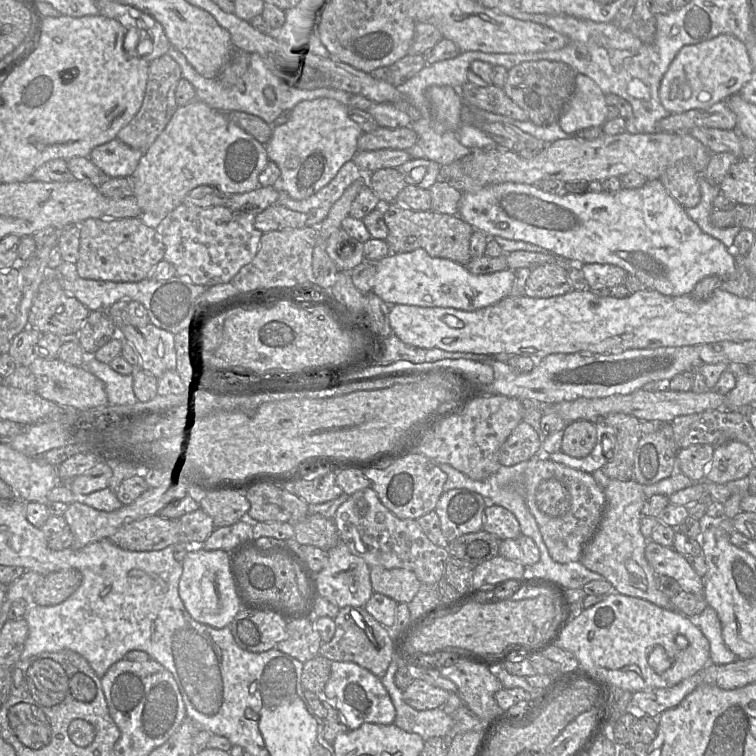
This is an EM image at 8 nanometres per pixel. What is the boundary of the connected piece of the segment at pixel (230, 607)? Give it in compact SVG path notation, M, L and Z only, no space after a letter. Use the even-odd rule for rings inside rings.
M189 548L182 561L179 596L191 617L213 628L230 626L241 610L242 604L231 572L231 554L224 550Z

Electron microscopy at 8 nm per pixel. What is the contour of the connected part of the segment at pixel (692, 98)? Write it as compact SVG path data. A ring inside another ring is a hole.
M721 34L708 41L686 45L679 50L662 77L659 99L670 114L707 109L738 94L750 81L753 73L744 42L730 34Z

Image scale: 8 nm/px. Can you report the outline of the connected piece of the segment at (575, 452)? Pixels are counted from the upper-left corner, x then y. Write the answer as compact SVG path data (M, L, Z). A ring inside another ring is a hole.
M577 420L568 422L564 429L561 451L574 458L587 457L597 442L597 427L594 422Z

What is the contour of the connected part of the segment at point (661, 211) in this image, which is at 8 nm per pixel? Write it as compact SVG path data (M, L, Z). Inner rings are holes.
M659 179L647 180L647 182L640 188L622 188L614 194L608 194L604 191L590 191L582 195L573 195L567 193L563 196L546 193L537 185L518 183L493 184L483 187L479 190L462 192L462 199L459 204L458 215L461 219L469 223L476 230L484 232L490 238L499 236L505 239L532 243L546 249L554 255L560 256L567 261L580 266L592 263L616 265L624 269L628 274L636 276L646 286L647 289L658 291L663 295L690 295L696 284L705 277L718 276L720 278L729 278L734 276L737 272L737 256L734 251L727 248L721 241L703 232L697 223L695 223L688 216L686 209L669 194Z

